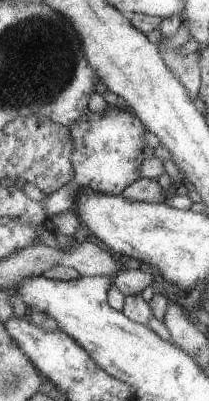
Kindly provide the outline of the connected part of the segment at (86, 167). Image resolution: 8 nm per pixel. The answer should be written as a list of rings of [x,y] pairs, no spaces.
[[[107,105],[104,113],[91,113],[89,111],[87,119],[83,119],[81,123],[71,127],[71,135],[73,136],[73,143],[75,143],[75,151],[71,155],[71,161],[73,161],[73,167],[75,167],[74,181],[76,184],[84,189],[101,191],[101,193],[111,195],[122,195],[125,189],[143,178],[141,165],[145,163],[151,152],[151,150],[147,150],[143,141],[145,131],[149,131],[149,129],[131,109],[126,111],[116,106]]]

